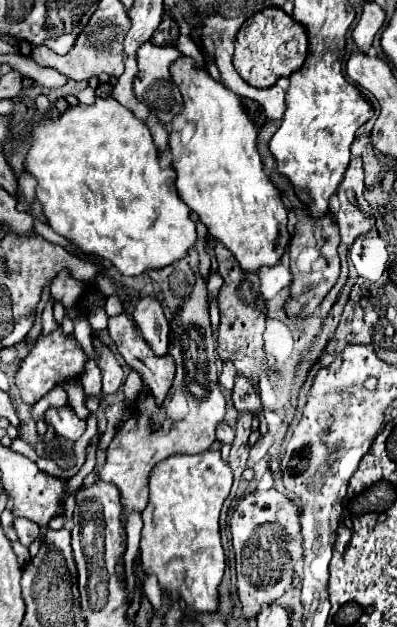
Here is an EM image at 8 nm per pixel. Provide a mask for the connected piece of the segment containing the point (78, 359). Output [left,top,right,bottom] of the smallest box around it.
[16,328,86,406]

